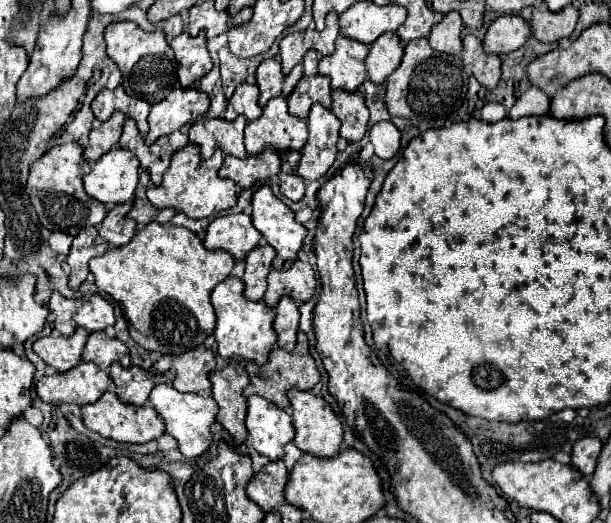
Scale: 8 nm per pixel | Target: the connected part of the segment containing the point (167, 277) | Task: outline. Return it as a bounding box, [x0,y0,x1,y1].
[89,222,235,354]

